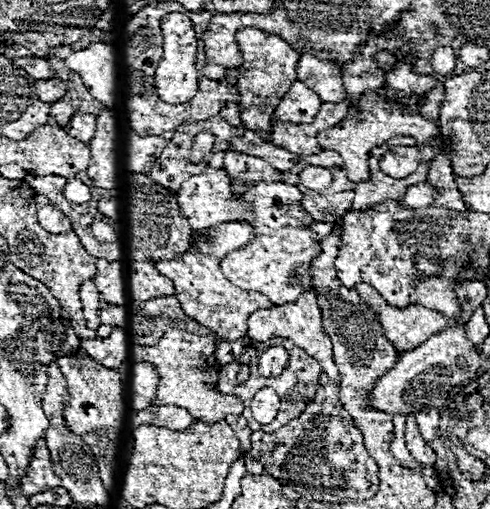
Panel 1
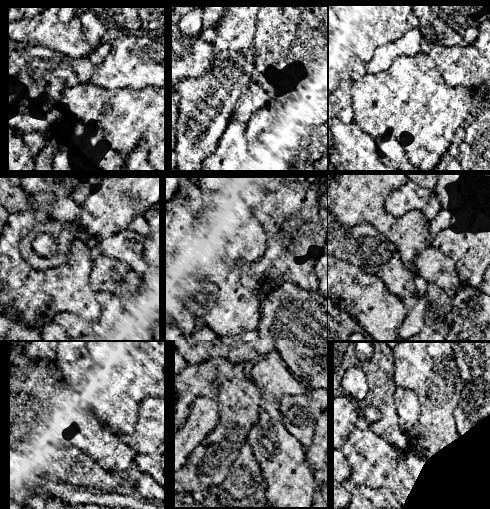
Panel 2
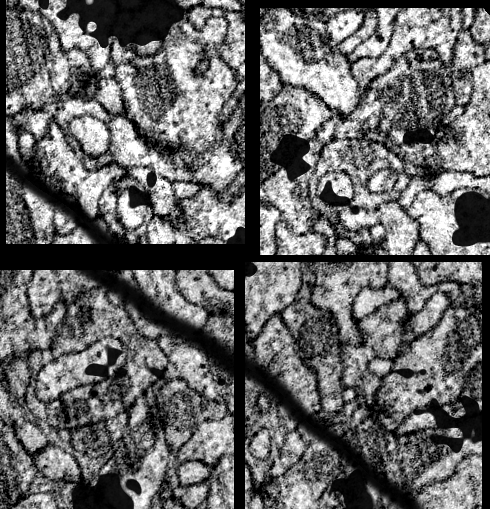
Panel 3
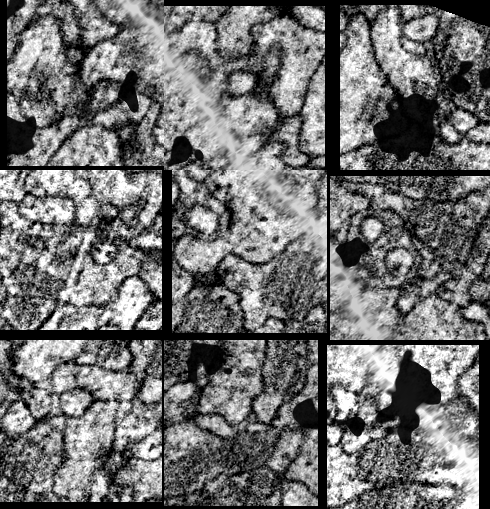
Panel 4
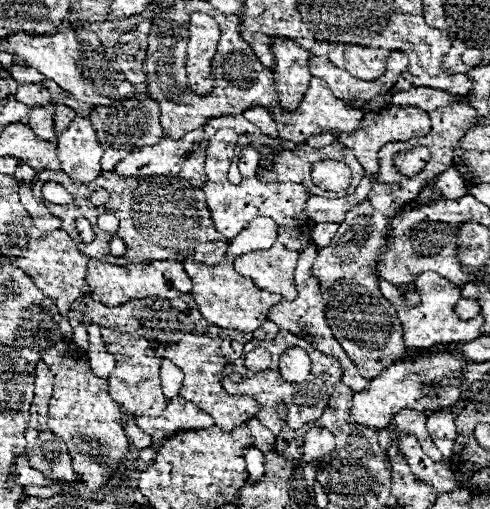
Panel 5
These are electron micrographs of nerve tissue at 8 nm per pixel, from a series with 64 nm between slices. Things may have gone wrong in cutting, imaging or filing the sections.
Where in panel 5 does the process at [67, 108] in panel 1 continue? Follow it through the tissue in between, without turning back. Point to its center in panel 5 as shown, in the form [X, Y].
[42, 119]

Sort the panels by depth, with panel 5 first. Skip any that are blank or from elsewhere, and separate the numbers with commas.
5, 3, 1, 2, 4

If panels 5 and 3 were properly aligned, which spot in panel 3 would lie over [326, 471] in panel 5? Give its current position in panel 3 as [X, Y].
[426, 114]

